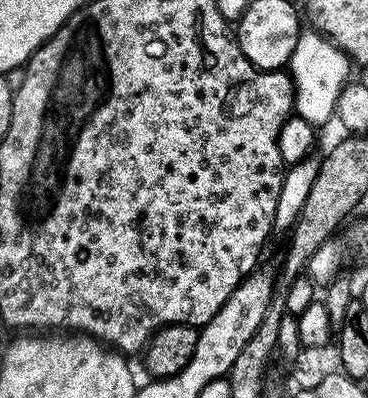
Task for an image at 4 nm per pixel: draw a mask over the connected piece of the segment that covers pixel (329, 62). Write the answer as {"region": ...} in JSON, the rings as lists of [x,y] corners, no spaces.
{"region":[[[299,40],[289,59],[289,74],[294,83],[294,109],[296,115],[314,128],[333,120],[338,109],[338,99],[350,81],[352,61],[336,44],[329,40],[305,42]]]}

